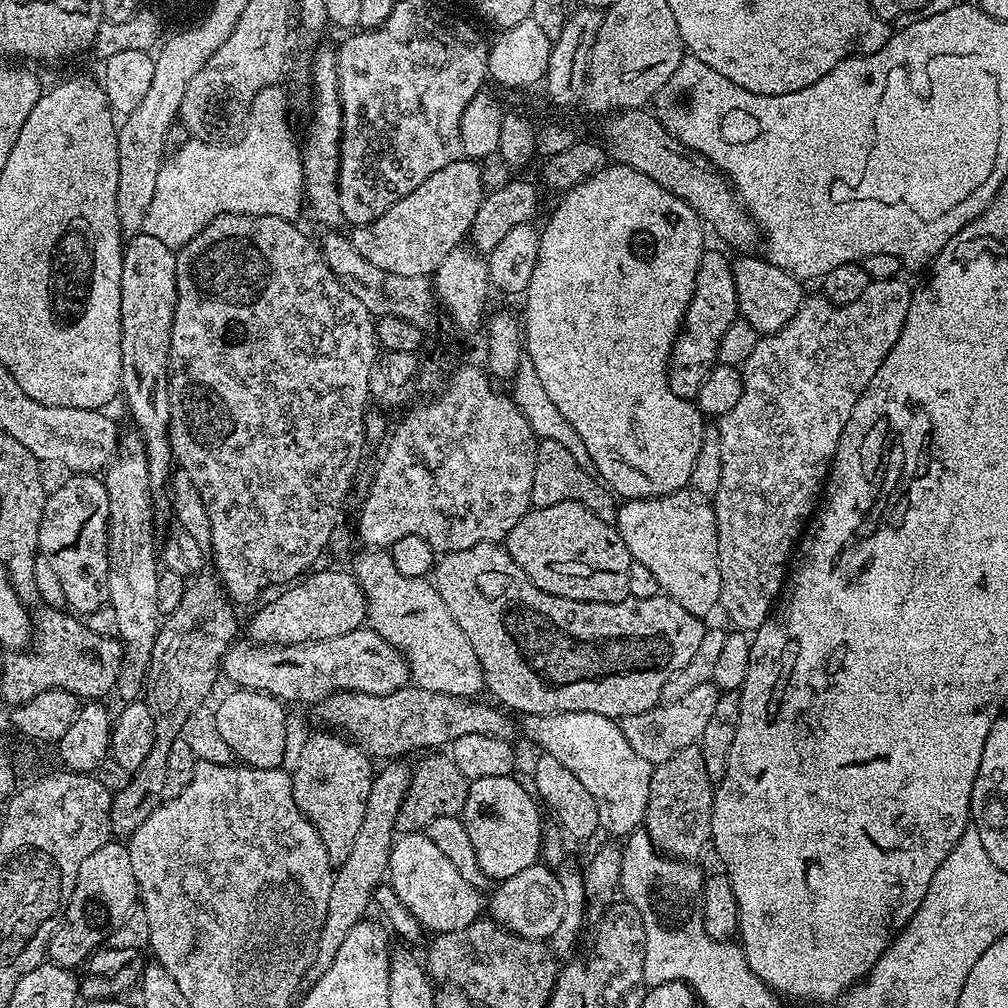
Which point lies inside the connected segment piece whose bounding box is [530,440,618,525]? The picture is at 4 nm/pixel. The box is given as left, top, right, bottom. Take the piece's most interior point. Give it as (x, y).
(558, 477)

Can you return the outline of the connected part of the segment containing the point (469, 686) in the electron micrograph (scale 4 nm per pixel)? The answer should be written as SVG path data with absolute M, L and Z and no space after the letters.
M368 548L360 550L356 556L356 561L350 565L350 571L355 576L360 589L364 591L364 597L368 603L368 614L366 617L367 627L372 628L390 646L394 646L404 655L404 660L408 663L410 680L417 688L434 690L442 694L459 696L461 698L476 698L481 691L485 691L484 671L478 662L478 654L474 654L474 646L466 634L462 634L462 626L454 622L454 614L442 602L440 592L436 589L435 583L431 579L419 576L418 578L406 578L394 566L394 558L391 551L379 548Z

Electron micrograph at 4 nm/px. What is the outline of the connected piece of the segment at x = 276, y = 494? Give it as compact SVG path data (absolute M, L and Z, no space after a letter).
M222 214L176 252L176 305L168 363L168 433L172 459L179 471L190 474L190 482L194 482L194 486L198 486L198 494L202 494L202 506L206 506L206 514L210 518L211 551L216 552L214 568L220 583L237 605L247 600L259 601L259 596L271 584L287 585L303 577L313 567L311 564L323 554L324 547L332 540L332 531L340 520L344 499L352 488L352 479L360 468L366 445L364 414L370 408L368 387L372 384L372 363L378 353L376 320L366 306L362 306L362 302L358 302L358 298L354 298L354 294L338 282L324 261L321 245L317 241L315 244L298 225L291 220L283 220L281 216Z

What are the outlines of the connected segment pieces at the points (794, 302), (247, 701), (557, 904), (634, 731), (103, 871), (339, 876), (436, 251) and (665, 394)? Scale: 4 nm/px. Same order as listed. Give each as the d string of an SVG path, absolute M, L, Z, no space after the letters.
M740 254L732 260L734 290L738 294L738 313L761 336L769 336L794 318L806 299L805 285L786 270L774 266L763 255Z
M232 690L232 693L221 702L220 705L215 705L214 711L216 714L216 725L218 726L218 734L222 734L222 742L226 742L226 746L230 746L233 757L237 761L243 762L250 768L278 768L284 762L284 750L286 748L286 711L285 705L277 700L275 696L269 696L267 692L250 692L247 690Z
M536 863L533 868L514 874L514 878L501 880L492 892L491 919L508 928L514 934L531 940L547 941L558 930L562 914L566 910L566 894L562 894L562 882L551 867Z
M709 682L697 686L690 690L690 694L674 702L661 702L649 712L625 716L619 721L619 726L624 731L626 742L630 742L630 746L634 746L634 750L642 754L642 758L646 758L655 766L674 758L678 750L686 750L686 746L699 741L702 730L706 730L706 722L710 722L710 717L714 715L714 706L718 706L718 698L721 695L720 689Z
M120 842L103 844L94 850L94 854L90 854L90 858L86 858L86 862L82 862L78 870L74 894L64 909L58 930L54 930L48 943L47 959L63 968L79 969L79 964L81 967L96 951L96 947L111 932L118 930L122 922L126 922L137 904L138 889L127 847Z
M397 758L385 763L384 768L375 773L370 786L370 798L366 798L366 815L362 818L362 826L358 829L358 835L354 838L354 850L350 850L350 858L342 862L335 869L330 886L330 906L326 906L326 922L322 926L322 934L316 943L316 957L312 963L312 969L307 974L307 979L314 982L330 970L330 962L334 962L338 955L338 949L346 934L358 926L360 920L369 915L368 907L373 907L373 896L380 884L385 883L388 875L388 863L392 846L397 839L396 819L398 810L402 810L402 798L410 790L412 781L411 763Z
M461 158L450 166L442 166L438 174L430 174L418 190L410 190L406 198L394 202L382 218L378 218L372 224L362 224L351 229L350 239L354 250L371 262L373 266L379 266L382 270L390 270L390 274L407 274L410 276L431 277L442 266L446 254L450 250L461 247L465 243L470 226L474 222L474 214L478 214L478 206L482 206L486 195L484 180L480 177L481 165L475 160Z
M619 162L609 163L602 171L586 178L578 186L567 189L559 200L560 205L553 210L552 217L540 228L538 266L534 266L530 286L522 296L522 340L526 345L526 359L534 366L534 370L538 370L542 387L545 388L546 395L554 401L554 406L558 406L562 418L566 418L566 422L570 422L570 426L578 430L578 438L582 438L586 450L590 450L595 475L617 497L641 500L687 489L690 470L694 470L694 458L698 458L698 450L702 446L706 420L693 401L678 398L674 390L670 390L668 359L676 335L680 332L680 323L684 320L690 298L694 294L700 257L706 251L702 221L691 206L682 202L682 198L667 192L658 182L654 182L654 178Z

